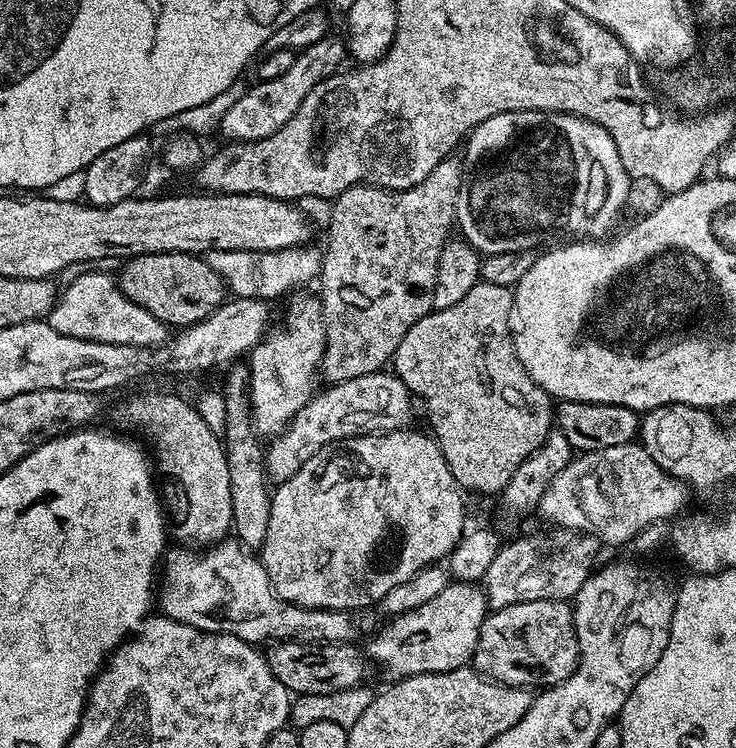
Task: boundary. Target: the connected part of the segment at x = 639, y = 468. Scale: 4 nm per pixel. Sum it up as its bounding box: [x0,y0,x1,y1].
[537,442,685,547]

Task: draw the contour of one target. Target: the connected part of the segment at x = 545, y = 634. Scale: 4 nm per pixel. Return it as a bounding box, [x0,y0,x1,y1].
[470,600,580,688]

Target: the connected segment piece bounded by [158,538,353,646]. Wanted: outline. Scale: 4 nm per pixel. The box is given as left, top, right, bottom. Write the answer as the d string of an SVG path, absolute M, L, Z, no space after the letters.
M238 539L222 540L219 544L203 550L187 546L176 547L178 548L169 547L162 557L162 579L158 584L159 611L169 616L170 619L189 624L203 632L225 632L253 646L264 646L269 642L282 640L339 644L353 639L353 613L351 611L339 612L333 608L303 608L286 602L272 589L263 560L259 555L245 548Z

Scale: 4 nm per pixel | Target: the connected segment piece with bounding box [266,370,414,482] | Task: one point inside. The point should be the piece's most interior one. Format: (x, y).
(380, 402)

